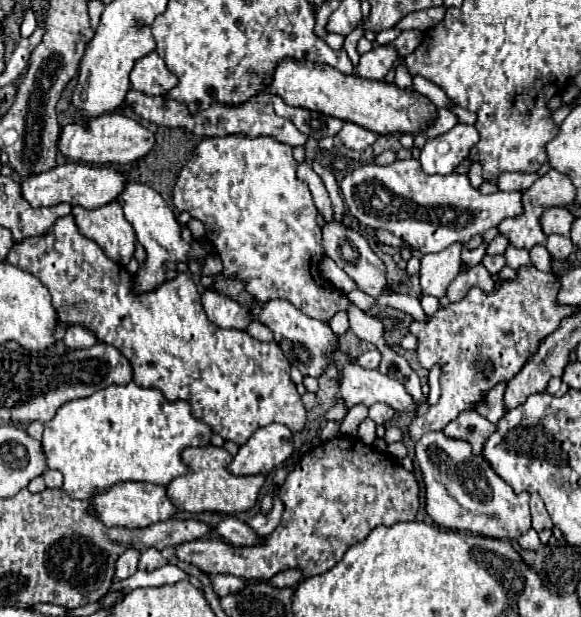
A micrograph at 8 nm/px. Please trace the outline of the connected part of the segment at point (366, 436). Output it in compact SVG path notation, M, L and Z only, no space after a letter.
M366 418L366 420L360 422L360 426L358 426L358 438L364 444L372 444L376 440L376 424L370 418Z

